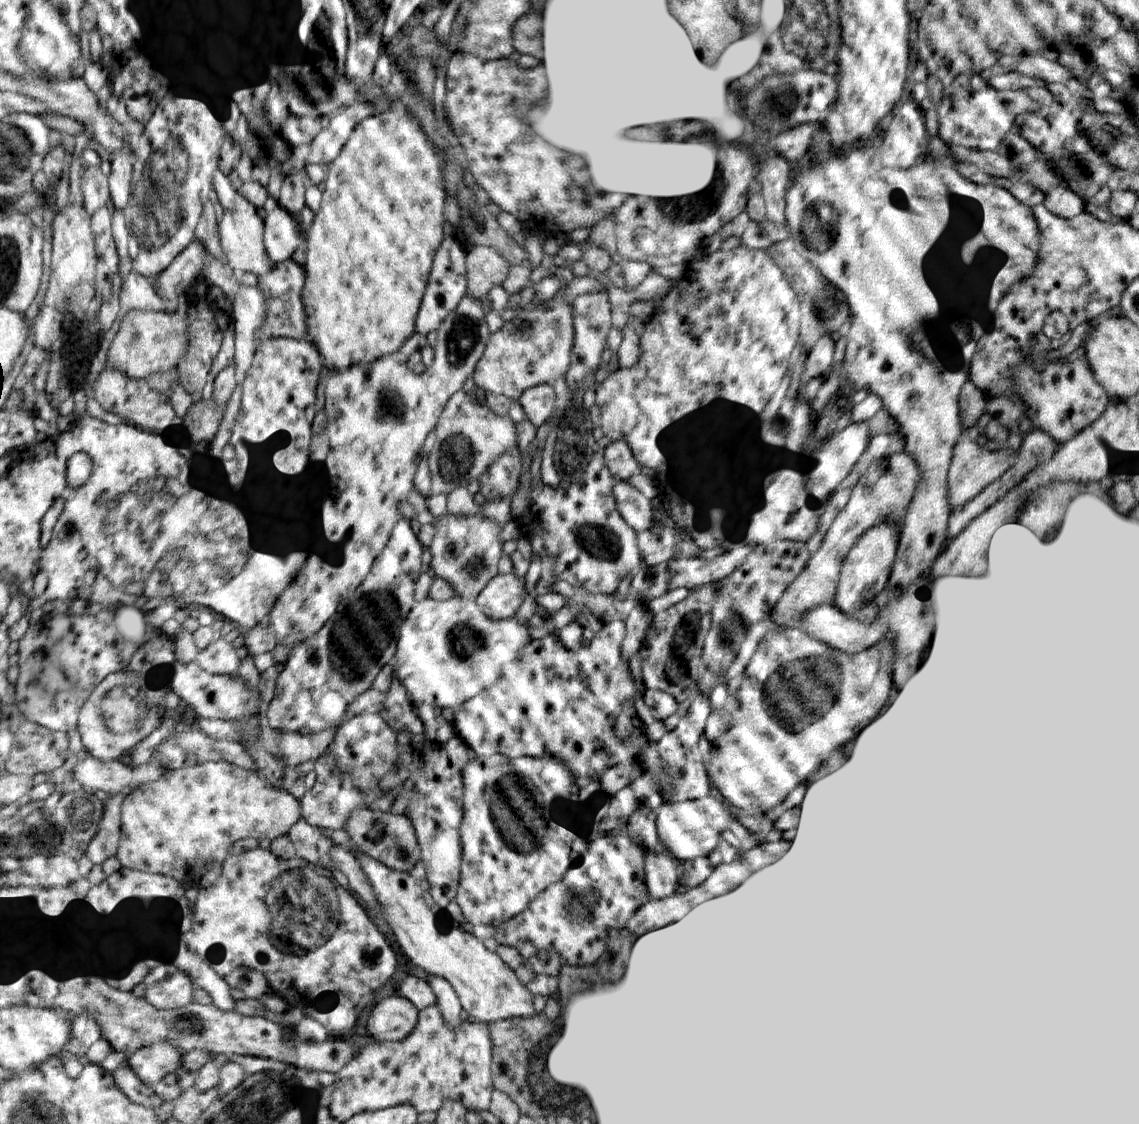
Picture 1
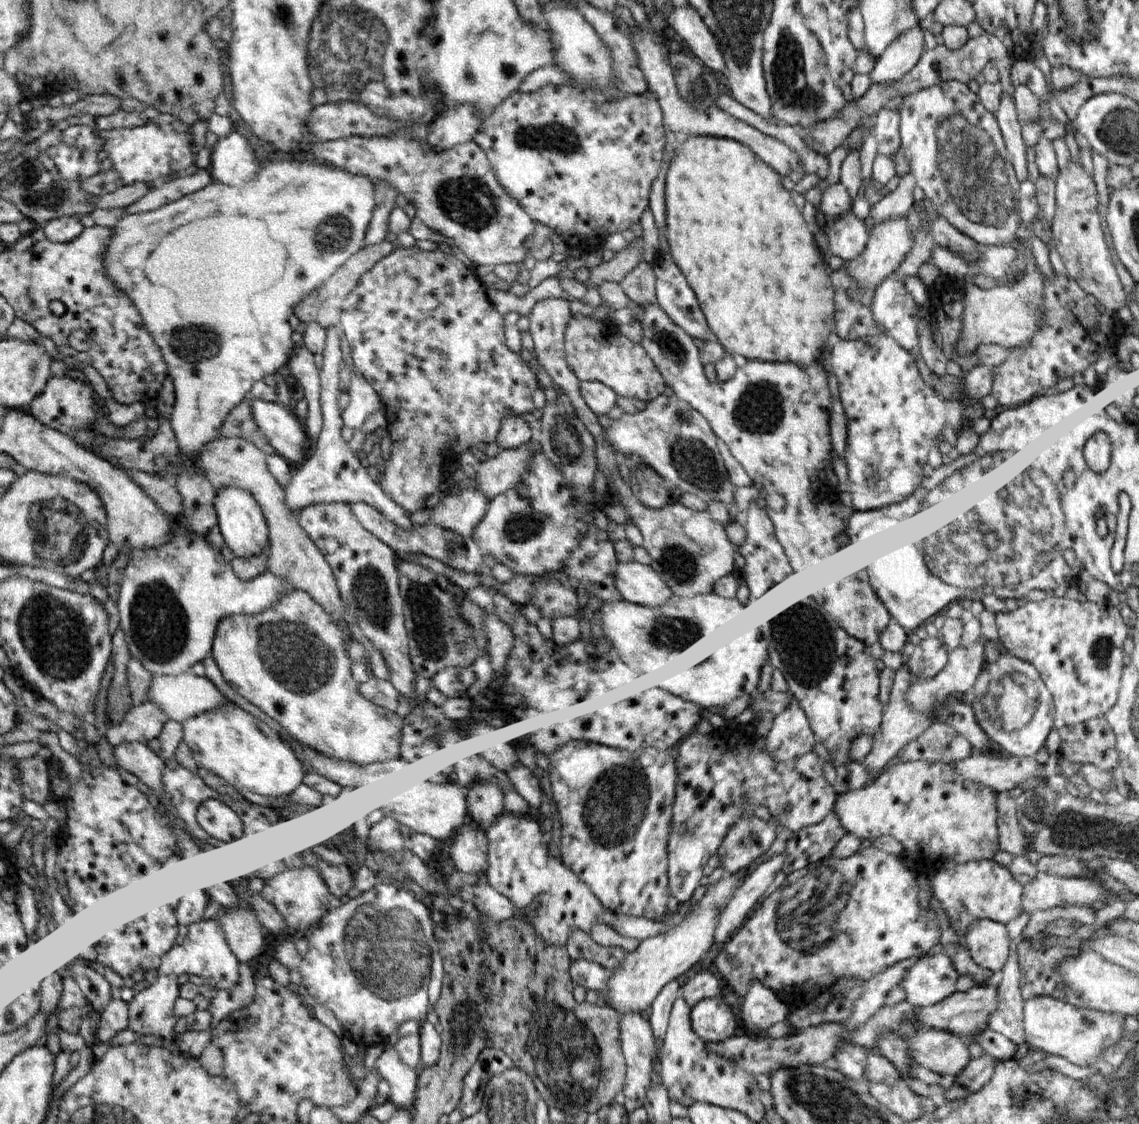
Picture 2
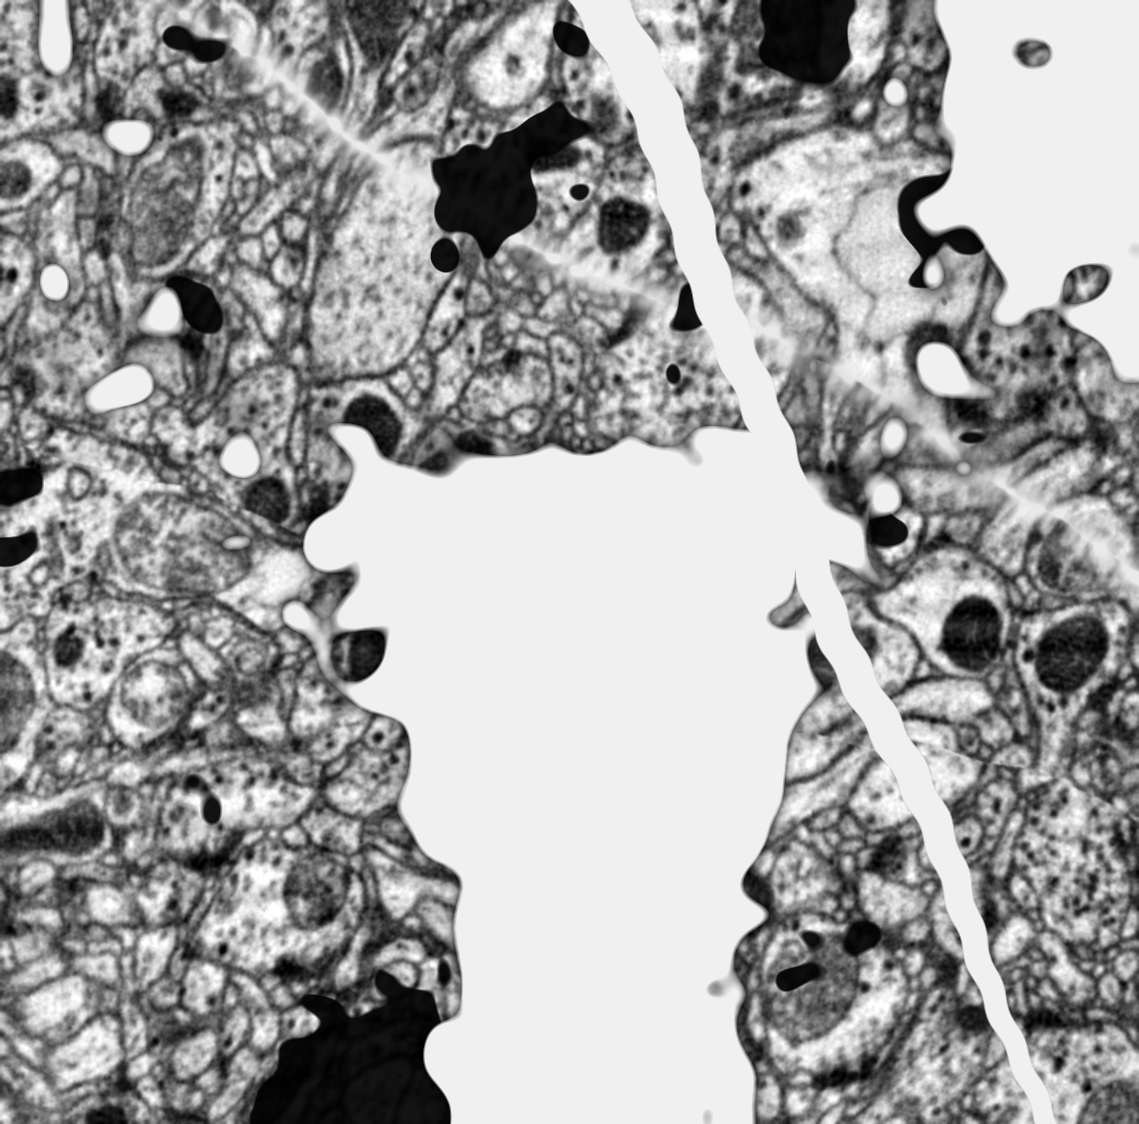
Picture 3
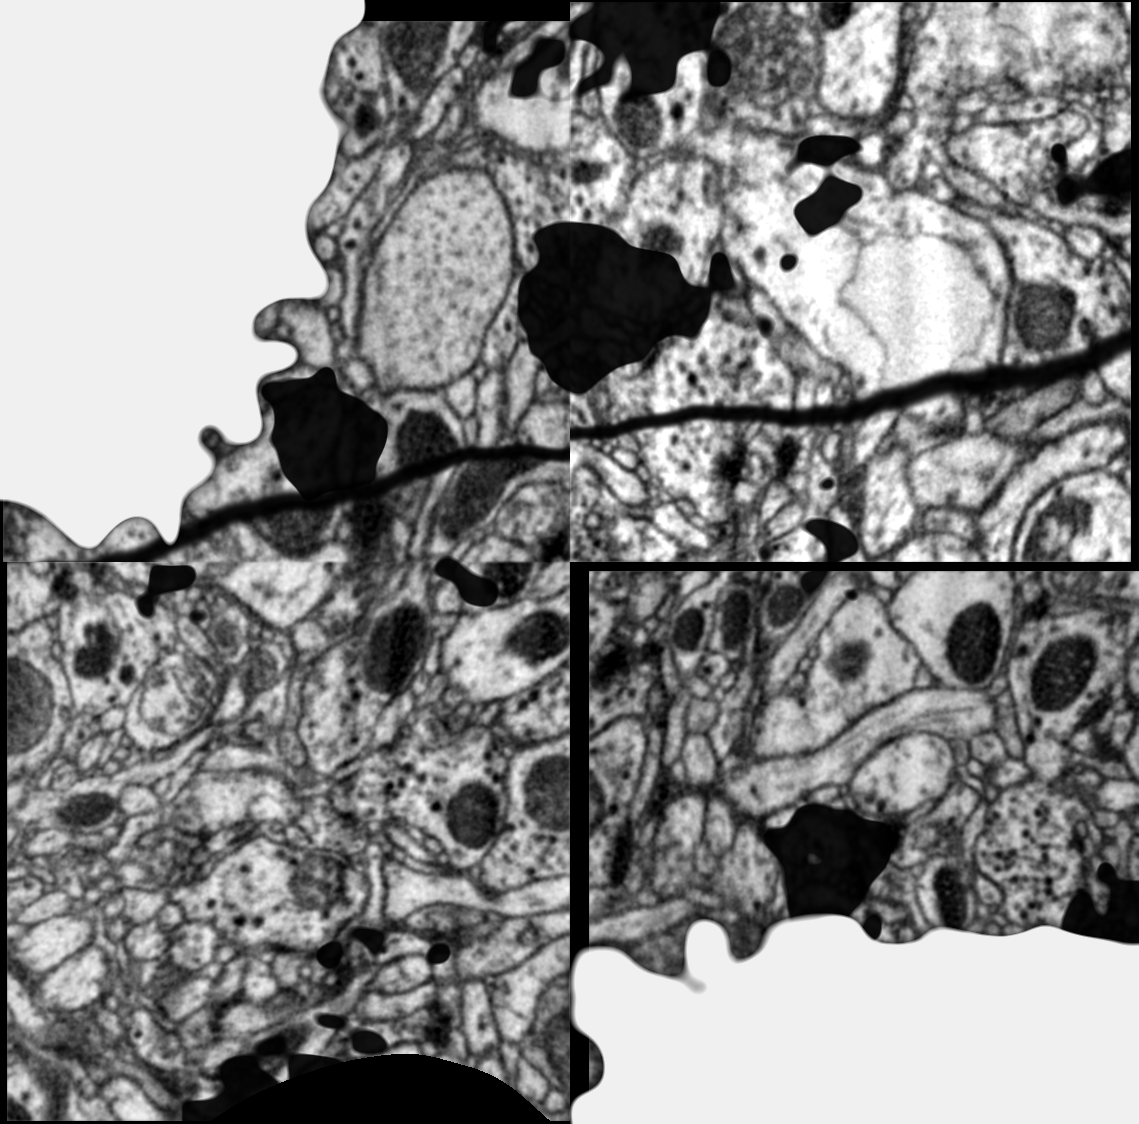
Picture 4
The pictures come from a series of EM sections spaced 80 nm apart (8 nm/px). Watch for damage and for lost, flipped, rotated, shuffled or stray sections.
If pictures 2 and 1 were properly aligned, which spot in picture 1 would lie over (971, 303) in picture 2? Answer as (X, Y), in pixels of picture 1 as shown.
(190, 323)

